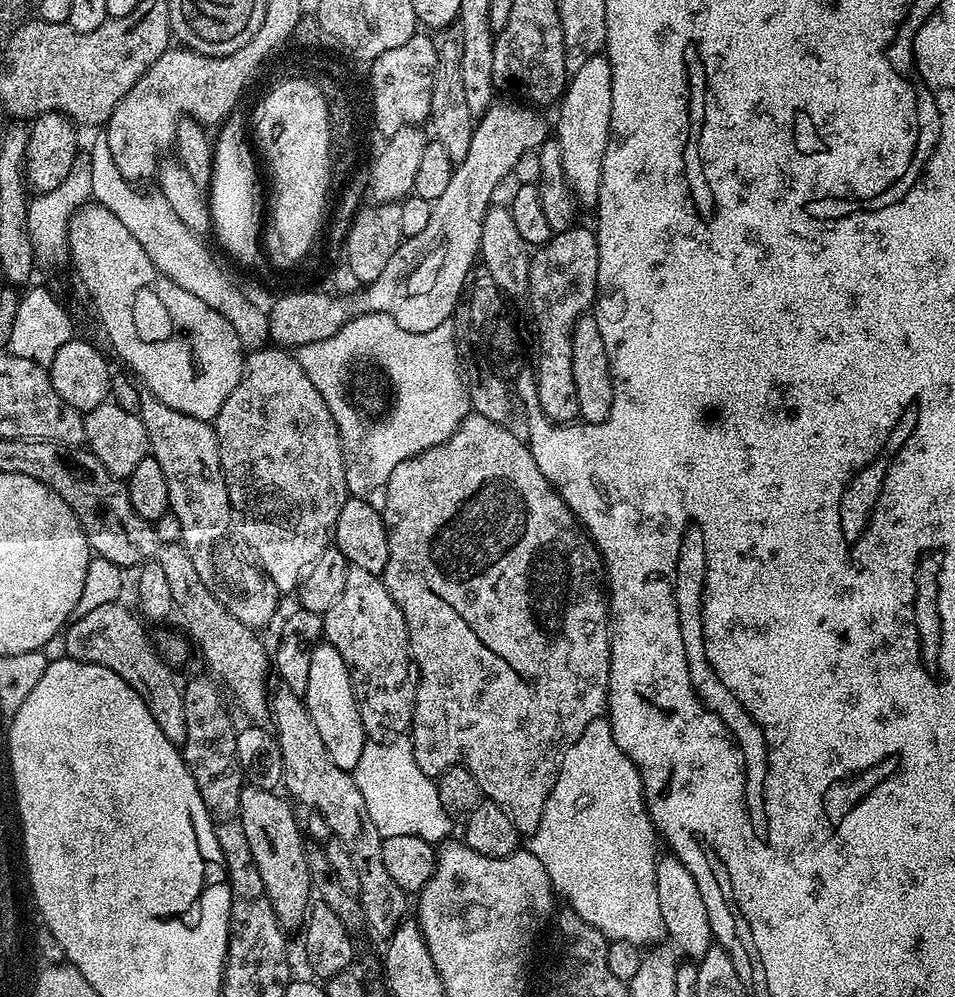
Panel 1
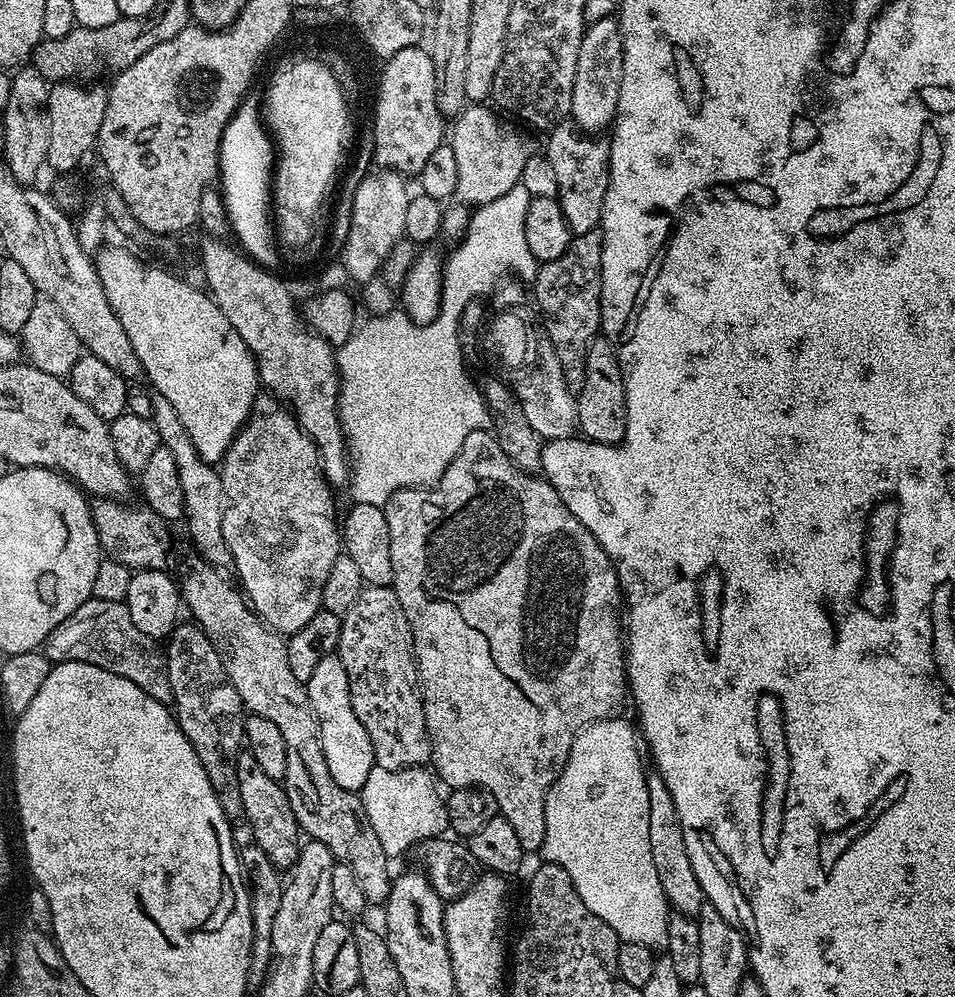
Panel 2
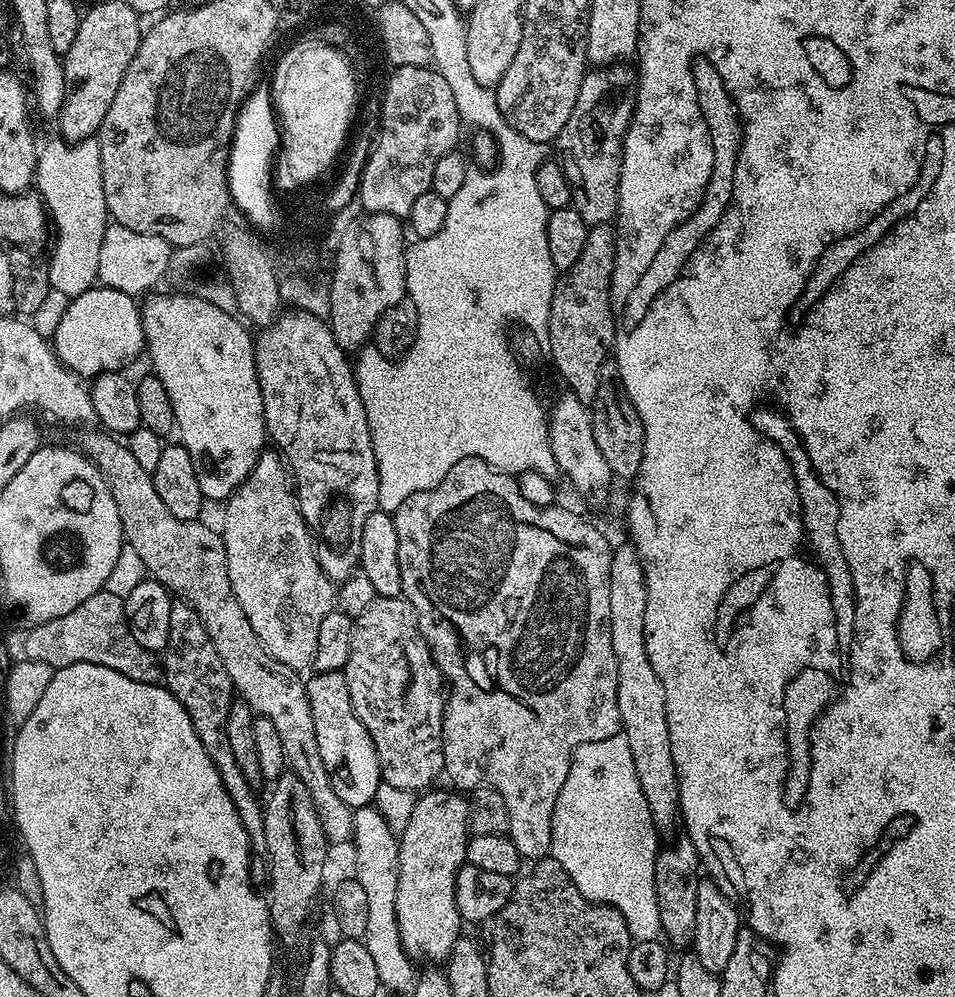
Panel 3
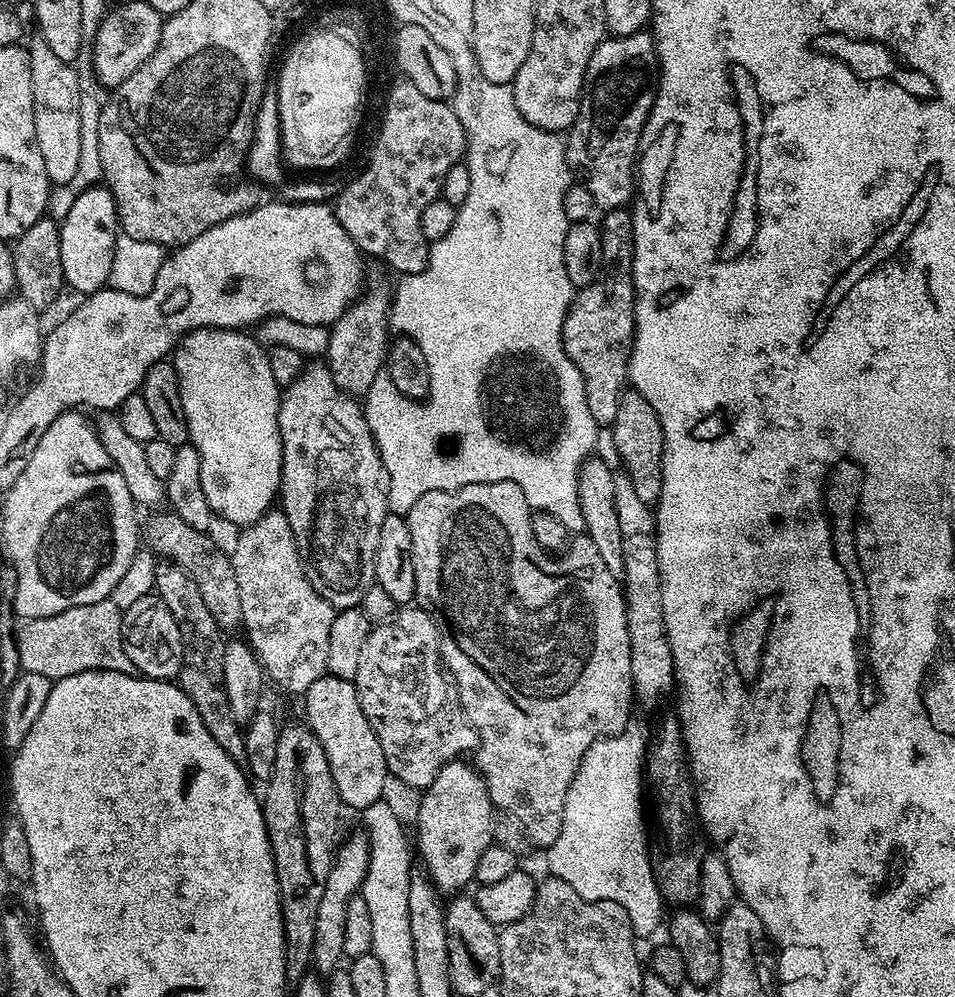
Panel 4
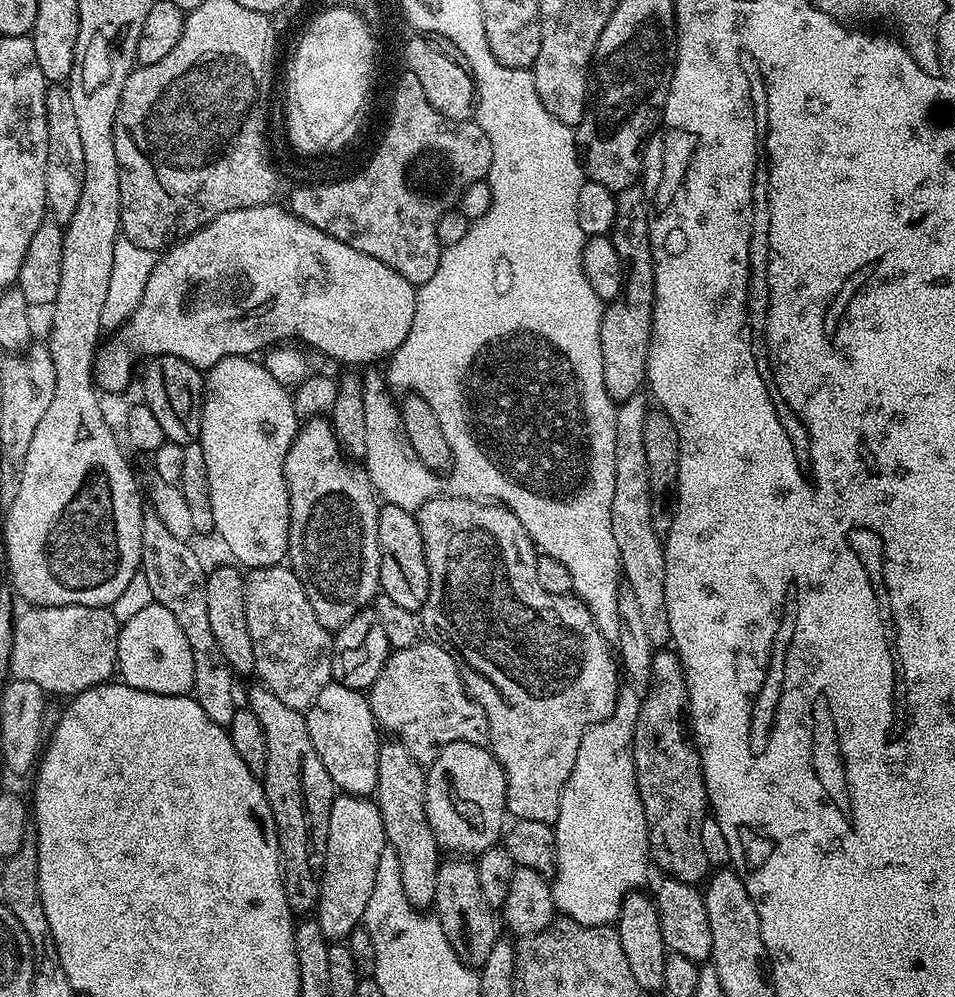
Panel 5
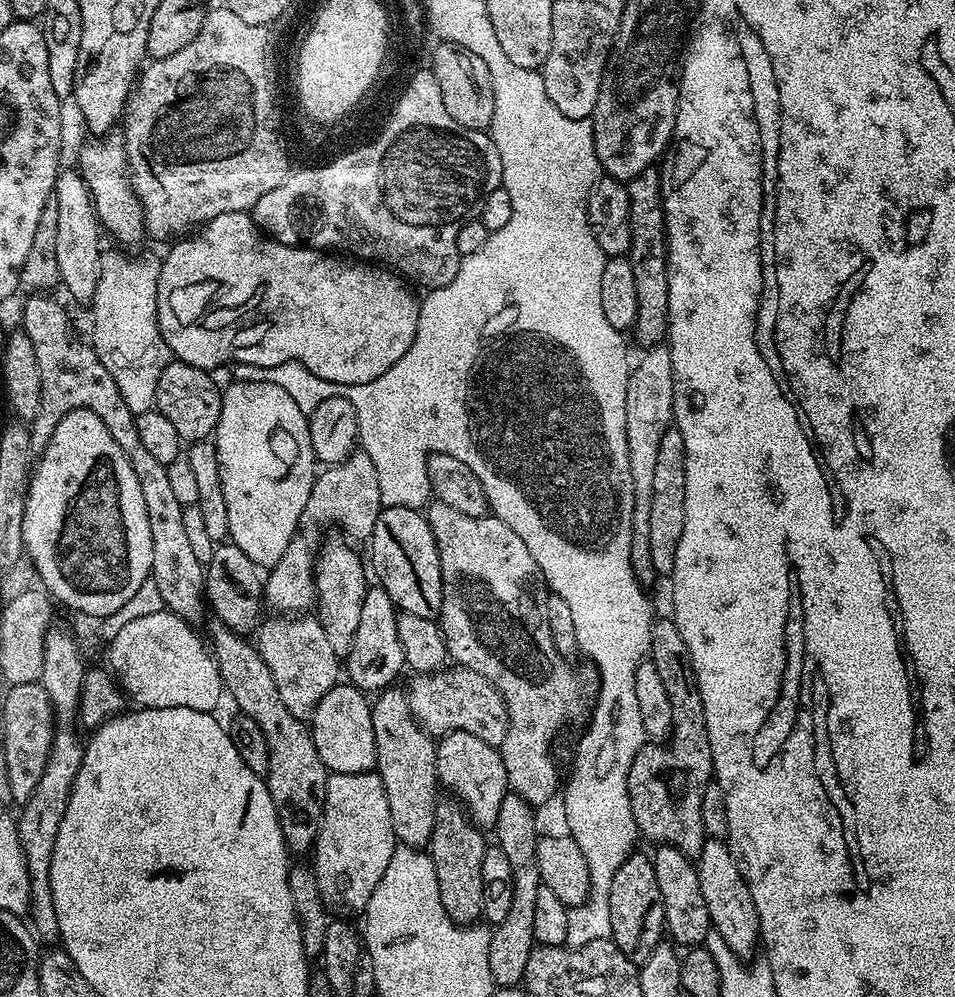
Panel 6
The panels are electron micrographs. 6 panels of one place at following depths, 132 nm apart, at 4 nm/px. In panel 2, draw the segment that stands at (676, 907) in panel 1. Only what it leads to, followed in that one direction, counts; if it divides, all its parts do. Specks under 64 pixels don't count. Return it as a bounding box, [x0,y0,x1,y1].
[646,774,706,917]

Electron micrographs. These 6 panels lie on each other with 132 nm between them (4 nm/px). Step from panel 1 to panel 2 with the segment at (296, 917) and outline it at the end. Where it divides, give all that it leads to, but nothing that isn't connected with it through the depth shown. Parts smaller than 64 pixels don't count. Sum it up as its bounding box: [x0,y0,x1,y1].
[236,750,302,869]

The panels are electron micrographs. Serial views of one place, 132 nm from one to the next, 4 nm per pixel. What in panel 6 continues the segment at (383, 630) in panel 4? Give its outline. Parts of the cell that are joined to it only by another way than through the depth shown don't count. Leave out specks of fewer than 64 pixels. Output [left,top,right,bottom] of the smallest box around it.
[407,666,508,747]

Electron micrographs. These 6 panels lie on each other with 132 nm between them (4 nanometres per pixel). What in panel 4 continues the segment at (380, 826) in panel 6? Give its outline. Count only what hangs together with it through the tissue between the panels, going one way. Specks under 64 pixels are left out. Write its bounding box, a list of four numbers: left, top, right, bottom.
[312,830,370,978]

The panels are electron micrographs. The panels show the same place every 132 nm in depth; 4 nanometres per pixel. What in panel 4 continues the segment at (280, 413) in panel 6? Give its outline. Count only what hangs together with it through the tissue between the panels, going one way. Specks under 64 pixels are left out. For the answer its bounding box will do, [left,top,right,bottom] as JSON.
[170,328,282,526]

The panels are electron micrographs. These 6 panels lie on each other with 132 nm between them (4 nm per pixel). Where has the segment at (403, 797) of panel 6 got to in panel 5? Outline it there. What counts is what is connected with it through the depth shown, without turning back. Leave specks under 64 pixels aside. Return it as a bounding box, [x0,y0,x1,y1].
[374,738,442,910]

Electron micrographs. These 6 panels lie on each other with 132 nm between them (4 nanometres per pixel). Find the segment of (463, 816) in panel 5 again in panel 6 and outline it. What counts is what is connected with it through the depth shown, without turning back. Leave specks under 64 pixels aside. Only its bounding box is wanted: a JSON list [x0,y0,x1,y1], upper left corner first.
[436,732,510,826]

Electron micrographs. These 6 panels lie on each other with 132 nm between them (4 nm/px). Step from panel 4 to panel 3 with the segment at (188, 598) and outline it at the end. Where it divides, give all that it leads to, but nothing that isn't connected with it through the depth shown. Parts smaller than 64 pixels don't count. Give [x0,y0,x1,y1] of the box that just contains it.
[162,598,264,842]

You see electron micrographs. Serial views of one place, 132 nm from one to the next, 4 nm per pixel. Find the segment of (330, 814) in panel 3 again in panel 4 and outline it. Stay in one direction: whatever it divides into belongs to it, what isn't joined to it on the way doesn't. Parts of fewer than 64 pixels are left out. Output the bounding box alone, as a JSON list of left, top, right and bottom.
[146,510,242,629]

